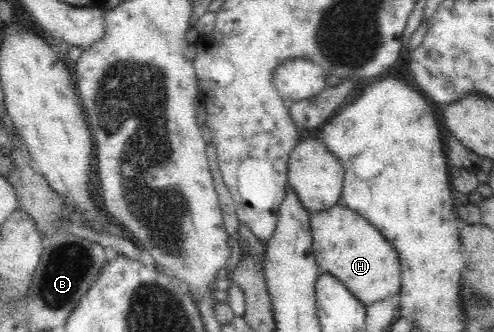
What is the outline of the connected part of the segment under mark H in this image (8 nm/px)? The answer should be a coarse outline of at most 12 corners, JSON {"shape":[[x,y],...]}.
{"shape":[[338,203],[311,214],[320,272],[365,306],[398,295],[399,255]]}

